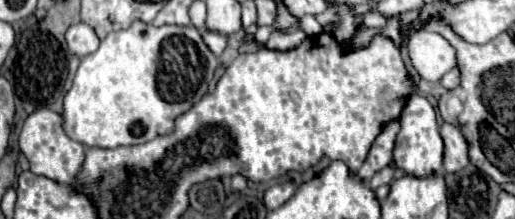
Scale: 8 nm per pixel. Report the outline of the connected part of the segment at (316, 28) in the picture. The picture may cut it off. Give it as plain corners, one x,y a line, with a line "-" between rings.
313,16
303,18
303,20
299,22
299,26
301,26
301,30
303,30
307,36
315,36
315,34
321,34
321,32
323,32
321,24
319,24
319,22
317,22

